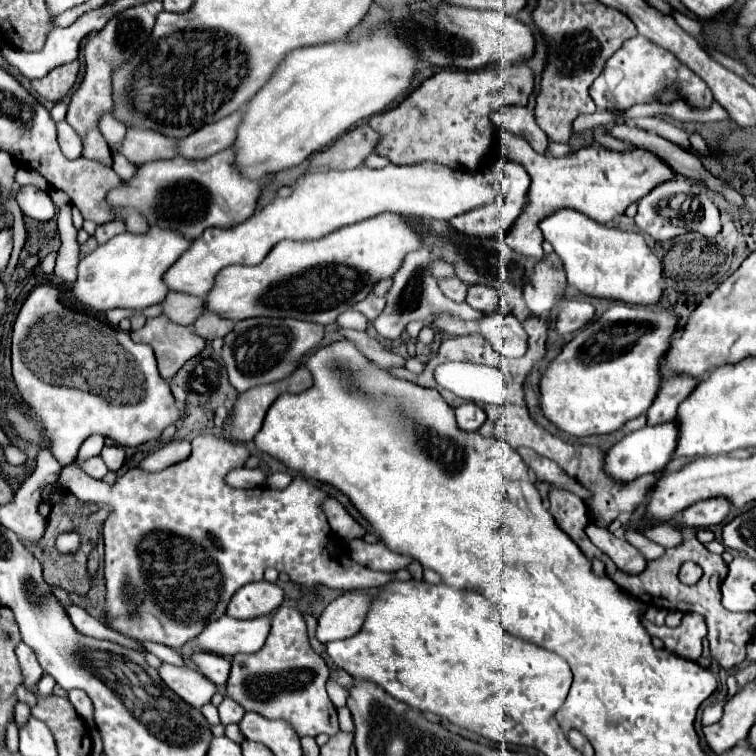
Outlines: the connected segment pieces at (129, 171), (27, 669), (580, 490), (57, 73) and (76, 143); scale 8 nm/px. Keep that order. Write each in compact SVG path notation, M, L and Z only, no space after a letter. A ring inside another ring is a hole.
M114 154L114 166L112 168L122 180L128 180L128 178L132 178L132 174L136 174L136 166L132 162L128 162L122 154Z
M18 644L18 648L16 648L16 656L18 656L18 660L20 660L20 668L22 668L22 676L24 676L24 688L28 690L28 692L34 692L34 688L36 688L36 684L38 684L38 680L42 678L42 666L38 664L38 660L36 660L36 654L32 652L32 648L30 646L26 646L26 644Z
M518 448L518 453L523 460L526 460L528 468L534 470L534 474L542 480L542 482L552 482L554 486L568 490L578 495L582 500L591 496L589 490L576 482L573 478L569 477L556 462L550 462L546 458L540 458L538 454L529 448Z
M74 60L70 64L64 64L64 66L58 66L56 70L48 72L44 78L32 80L32 88L42 98L46 98L50 102L58 102L72 90L72 86L76 82L76 76L78 76L78 70L80 70L78 60Z
M58 122L58 142L60 142L60 148L66 158L70 158L70 160L80 158L82 140L76 134L76 130L72 130L72 126L68 126L68 122Z

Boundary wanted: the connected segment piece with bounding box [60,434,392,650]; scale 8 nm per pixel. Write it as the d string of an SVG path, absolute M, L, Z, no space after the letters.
M200 434L192 440L192 454L182 460L182 462L176 462L160 472L144 472L144 470L128 470L124 476L120 476L114 484L108 484L104 480L96 480L96 478L90 478L86 472L80 470L80 466L76 464L70 464L70 466L64 466L62 468L62 474L60 474L60 484L66 488L66 490L72 490L72 494L84 502L104 502L108 506L112 506L112 514L108 516L108 520L104 522L104 572L106 572L106 608L104 608L104 618L106 618L106 626L112 628L112 630L118 630L120 634L128 636L128 638L134 638L134 640L150 640L150 642L158 642L158 644L164 644L164 646L170 646L170 648L182 648L186 642L190 642L192 638L196 638L206 626L210 620L216 620L220 618L226 608L228 608L228 602L232 598L232 594L250 584L250 582L258 582L258 580L264 580L264 570L266 568L276 568L278 572L286 572L290 576L292 582L296 584L302 584L302 586L314 586L314 584L324 584L328 588L334 588L334 590L344 590L344 592L350 592L350 590L370 590L370 588L382 588L386 586L390 580L392 580L392 574L388 572L376 572L376 570L370 570L366 566L360 566L356 564L344 542L340 542L340 556L334 556L332 550L336 550L332 546L332 530L330 530L330 524L328 524L328 518L322 510L322 504L324 500L328 498L328 494L324 490L320 490L318 486L310 484L304 476L296 476L286 488L282 490L274 490L274 488L266 488L266 486L260 486L260 488L250 488L250 490L242 490L242 488L232 488L224 482L226 474L232 470L232 468L241 467L245 461L249 458L250 452L244 444L240 442L234 442L234 440L228 440L224 436L216 436L216 434Z

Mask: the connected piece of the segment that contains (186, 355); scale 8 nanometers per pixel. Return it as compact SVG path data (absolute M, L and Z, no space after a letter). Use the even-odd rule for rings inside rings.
M164 314L150 318L144 328L132 330L130 338L154 348L158 370L164 380L170 380L184 362L198 356L206 346L204 338L192 334L192 326L180 326L170 318L164 318Z

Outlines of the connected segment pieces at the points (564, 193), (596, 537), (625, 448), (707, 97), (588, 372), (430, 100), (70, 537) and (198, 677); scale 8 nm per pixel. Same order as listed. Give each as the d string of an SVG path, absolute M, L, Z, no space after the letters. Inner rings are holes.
M500 134L502 144L506 146L506 154L508 158L520 162L528 174L532 176L532 186L530 186L530 194L528 194L528 204L524 208L524 212L518 216L518 220L514 222L514 226L510 228L510 232L504 236L504 242L518 254L530 256L530 258L542 258L544 250L542 250L542 232L538 228L540 218L560 210L560 208L576 208L582 210L586 216L590 216L592 220L606 224L610 220L614 220L614 216L624 214L624 210L632 204L638 202L642 196L646 196L648 192L652 192L656 186L670 182L672 178L678 178L678 174L656 154L642 150L642 148L634 148L634 150L626 150L626 152L614 152L614 150L606 150L602 146L586 146L580 150L570 152L564 158L556 158L556 156L542 156L538 152L532 150L532 146L528 142L524 142L524 138L520 136L506 136Z
M588 524L584 528L586 536L592 540L592 544L596 548L600 548L604 554L608 554L612 558L612 562L624 570L624 572L642 572L646 566L646 558L632 546L628 544L624 538L614 536L608 528L604 526L596 526L596 524Z
M676 420L664 422L660 426L644 426L628 436L624 436L618 444L614 444L606 452L606 466L604 470L616 482L630 482L642 474L660 472L672 460L672 450L676 450Z
M636 36L624 42L624 46L608 58L602 74L596 78L596 82L590 88L590 96L594 98L596 106L600 110L606 108L622 108L628 110L634 104L650 102L654 100L654 94L666 90L668 86L674 86L688 104L706 108L712 104L712 92L692 70L688 70L680 60L676 60L674 54L668 50L656 46L652 40L646 40L644 36Z
M614 304L598 320L590 322L580 330L560 352L560 356L550 364L540 382L540 406L544 416L554 422L560 430L570 436L592 436L610 434L622 428L628 420L644 414L654 402L660 390L662 374L660 362L668 352L672 336L676 332L678 314L668 308L656 306L630 306Z
M524 62L480 70L440 70L396 108L370 118L370 126L382 134L376 154L390 158L392 164L416 164L424 160L424 142L428 142L428 158L436 150L436 164L476 170L494 140L496 128L490 114L506 104L526 106L532 94L534 72ZM424 134L436 134L436 138L424 138Z
M68 532L68 534L58 536L55 546L62 554L76 552L76 550L78 550L78 546L80 546L80 538L78 538L78 534L76 534L76 532Z
M162 664L158 668L158 674L170 690L174 690L184 702L188 702L194 708L202 708L204 704L210 702L210 698L216 692L224 692L208 678L204 678L196 668L188 668L188 666L178 668L170 664Z

